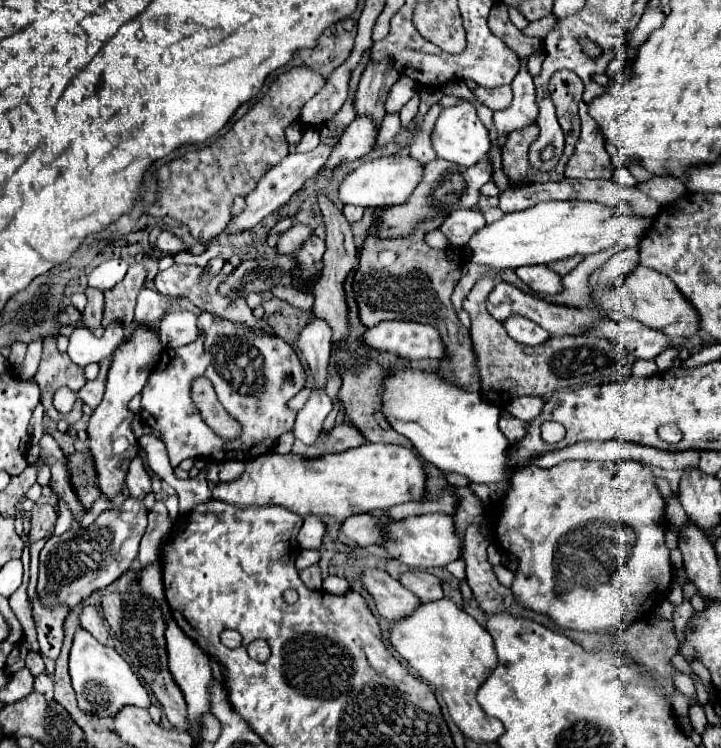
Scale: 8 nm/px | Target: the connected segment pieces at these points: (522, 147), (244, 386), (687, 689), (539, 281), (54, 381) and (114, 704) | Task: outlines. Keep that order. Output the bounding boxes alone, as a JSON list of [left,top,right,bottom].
[[502,125,564,181],[142,313,304,467],[672,671,696,703],[516,265,560,293],[34,337,86,425],[70,629,150,717]]

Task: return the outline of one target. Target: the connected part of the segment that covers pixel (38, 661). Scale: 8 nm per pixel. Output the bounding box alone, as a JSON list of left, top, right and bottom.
[25,651,45,677]

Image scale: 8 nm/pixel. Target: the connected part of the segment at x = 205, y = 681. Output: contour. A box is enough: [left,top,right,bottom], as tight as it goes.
[166,621,214,729]

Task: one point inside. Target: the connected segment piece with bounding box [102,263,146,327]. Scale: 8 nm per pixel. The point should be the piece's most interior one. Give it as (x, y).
(120, 300)

